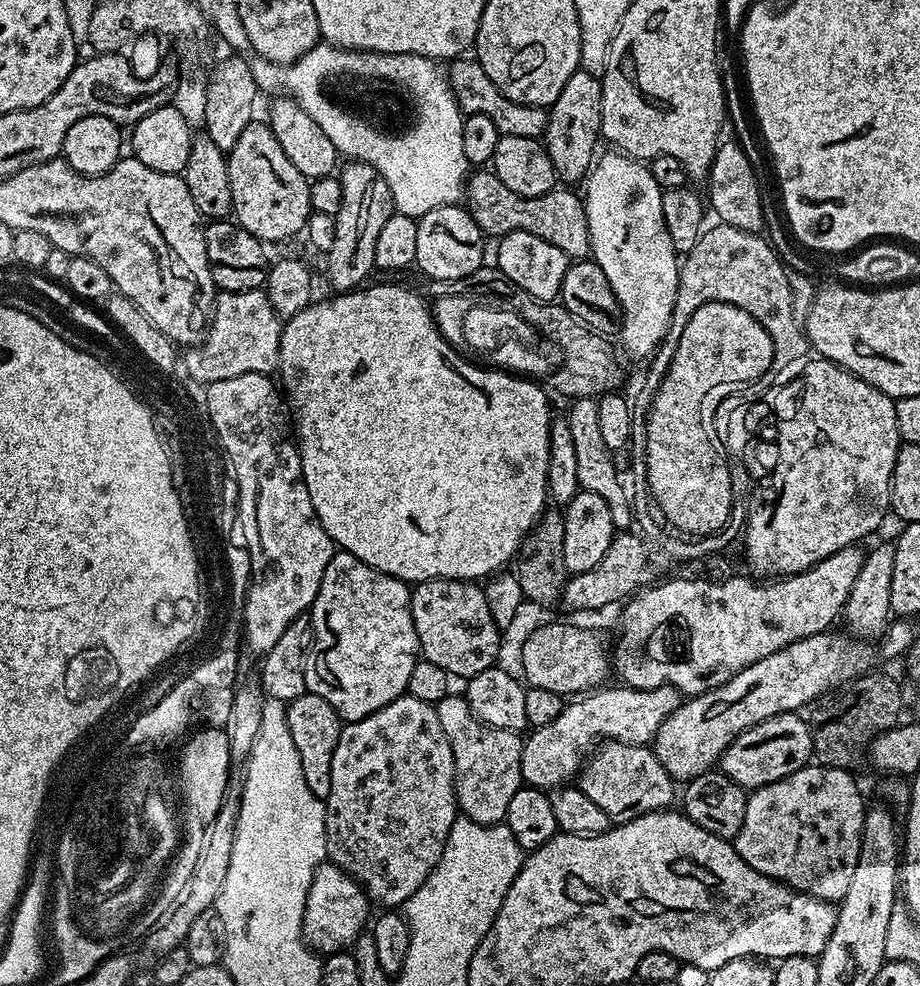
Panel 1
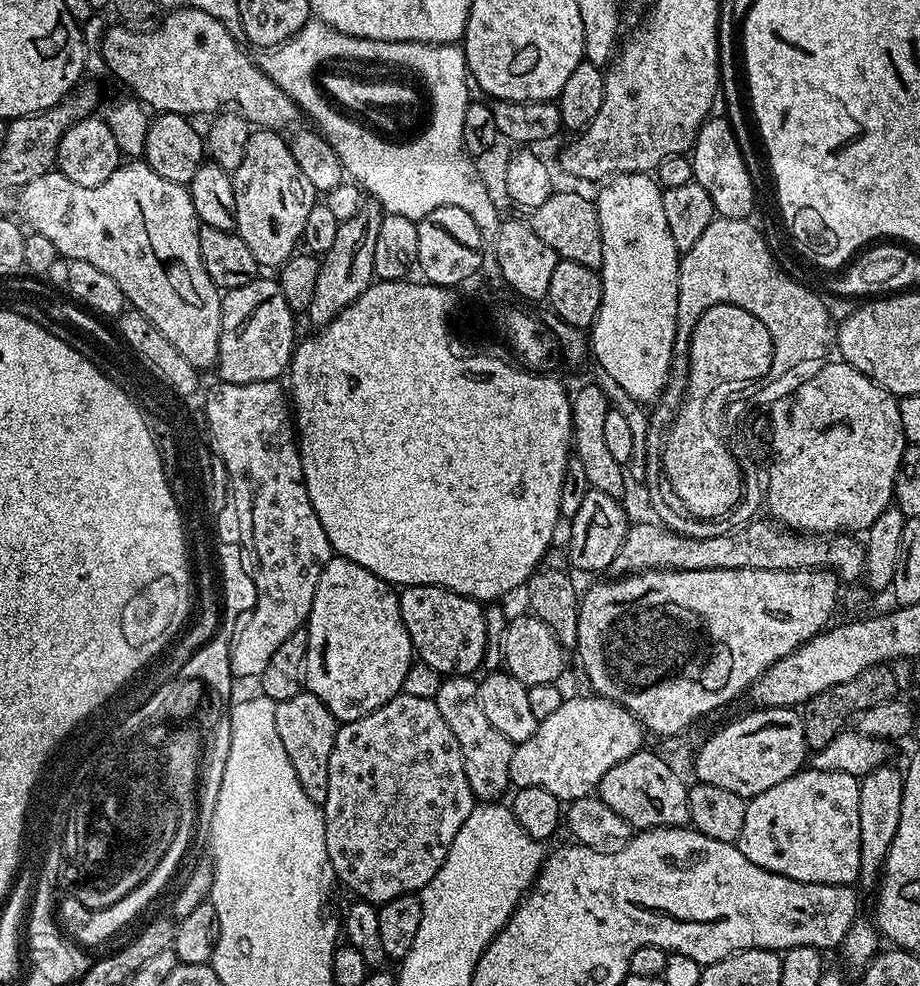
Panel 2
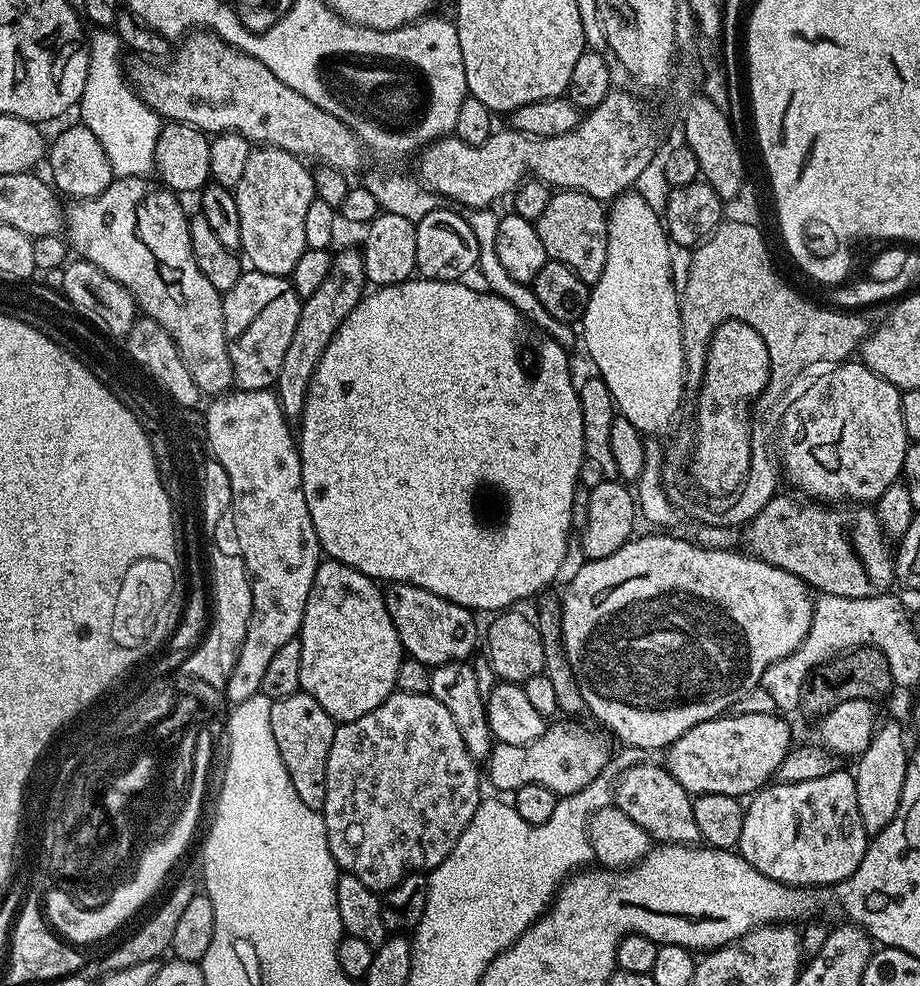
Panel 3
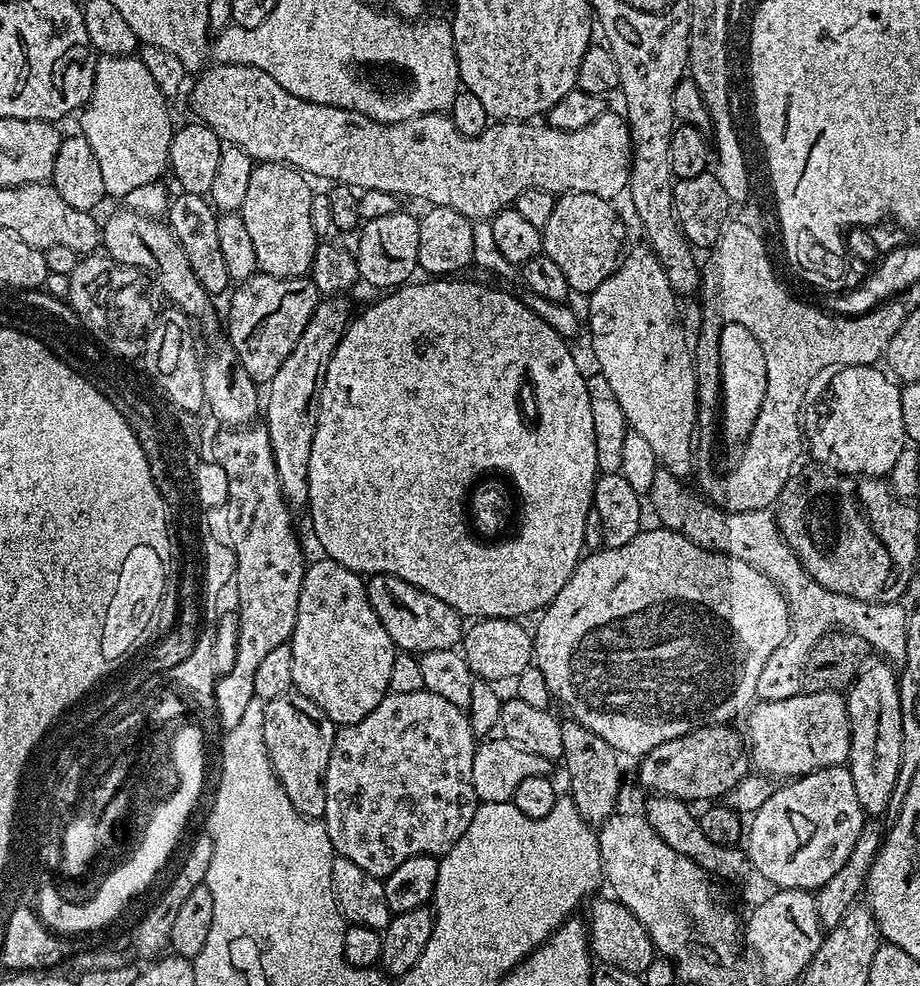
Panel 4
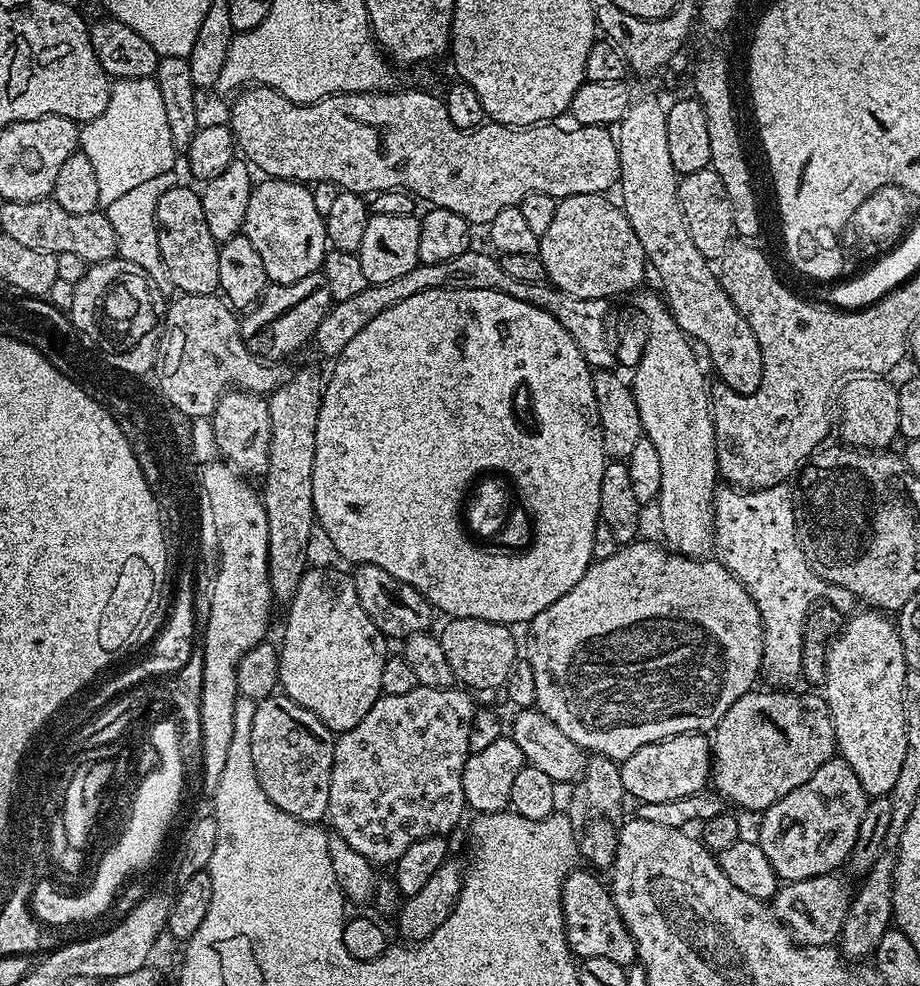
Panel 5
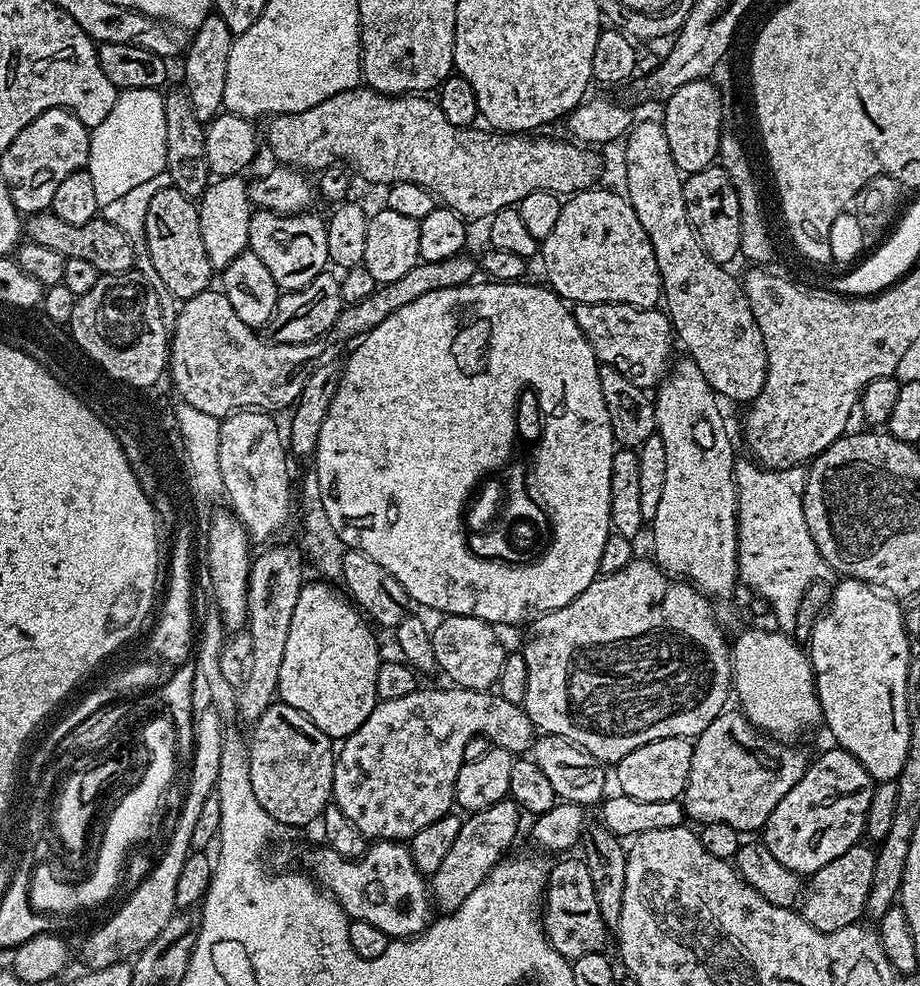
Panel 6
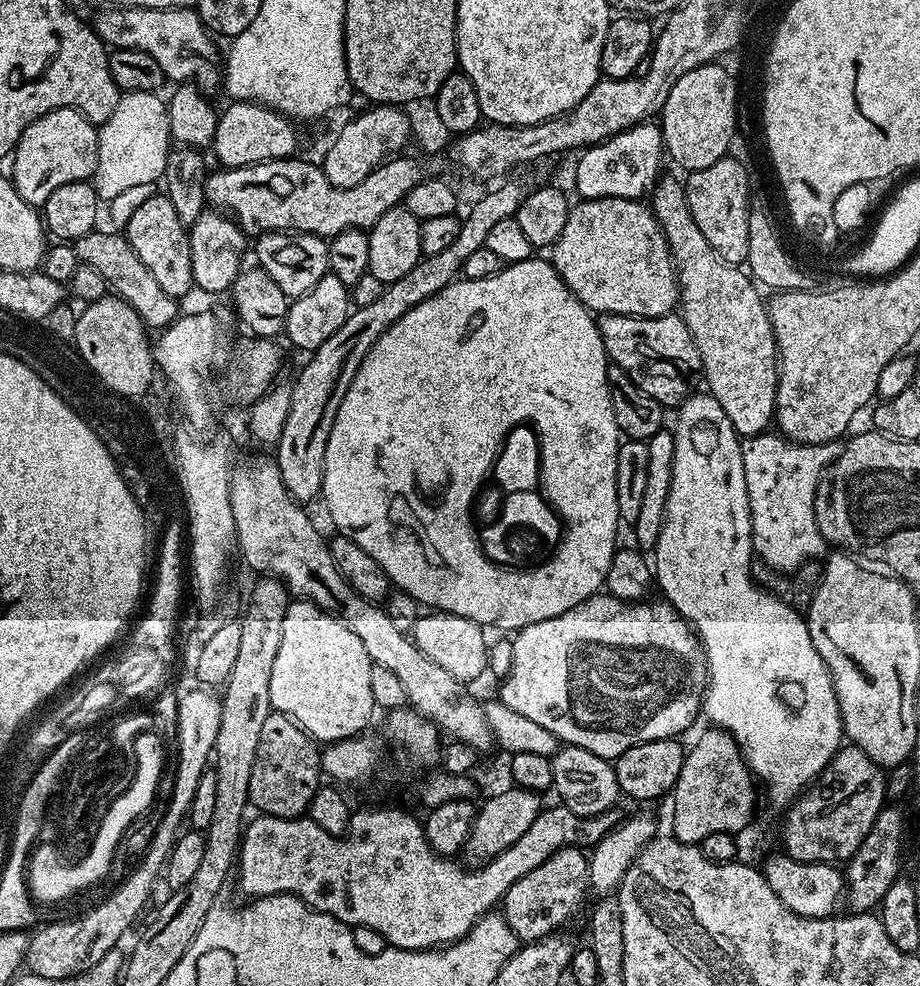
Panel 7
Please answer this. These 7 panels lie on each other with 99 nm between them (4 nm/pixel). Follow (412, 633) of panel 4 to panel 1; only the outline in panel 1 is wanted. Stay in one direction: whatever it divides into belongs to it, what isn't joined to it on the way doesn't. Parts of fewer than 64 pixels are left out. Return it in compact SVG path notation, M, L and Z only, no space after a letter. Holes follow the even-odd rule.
M421 580L411 589L411 593L414 630L418 630L423 659L434 662L434 666L442 666L442 670L446 670L452 678L474 677L497 663L502 632L491 617L484 588L479 583L470 580Z

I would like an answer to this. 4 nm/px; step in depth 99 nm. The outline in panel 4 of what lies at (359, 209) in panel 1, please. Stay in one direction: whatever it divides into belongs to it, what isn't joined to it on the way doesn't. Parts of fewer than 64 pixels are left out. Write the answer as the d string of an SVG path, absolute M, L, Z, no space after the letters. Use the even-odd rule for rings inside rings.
M340 294L321 298L314 314L310 314L310 322L306 322L306 330L302 330L302 338L298 338L294 350L286 354L286 362L278 366L278 374L274 374L274 378L268 381L266 395L262 400L262 423L268 429L270 450L278 470L278 486L282 486L284 501L293 510L308 507L310 442L314 440L316 429L316 413L313 408L330 366L330 358L350 323L348 304L344 299Z

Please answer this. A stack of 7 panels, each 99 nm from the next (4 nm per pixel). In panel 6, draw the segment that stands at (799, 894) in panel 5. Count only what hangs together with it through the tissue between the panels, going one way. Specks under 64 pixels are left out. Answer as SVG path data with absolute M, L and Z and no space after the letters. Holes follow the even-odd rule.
M857 842L853 848L846 850L846 854L834 858L834 862L826 862L822 870L811 873L802 896L804 920L810 922L810 926L827 933L857 923L865 915L866 900L870 898L871 887L874 886L877 853L871 843Z

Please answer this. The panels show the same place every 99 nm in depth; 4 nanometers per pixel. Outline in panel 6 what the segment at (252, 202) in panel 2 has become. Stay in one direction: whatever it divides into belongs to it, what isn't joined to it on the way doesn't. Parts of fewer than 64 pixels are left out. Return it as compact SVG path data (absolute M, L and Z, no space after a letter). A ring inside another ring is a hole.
M263 210L253 211L250 218L250 234L248 248L270 270L274 282L282 290L291 290L306 286L319 272L329 267L328 251L326 250L327 223L323 219L309 214L293 214L283 216L277 212Z

